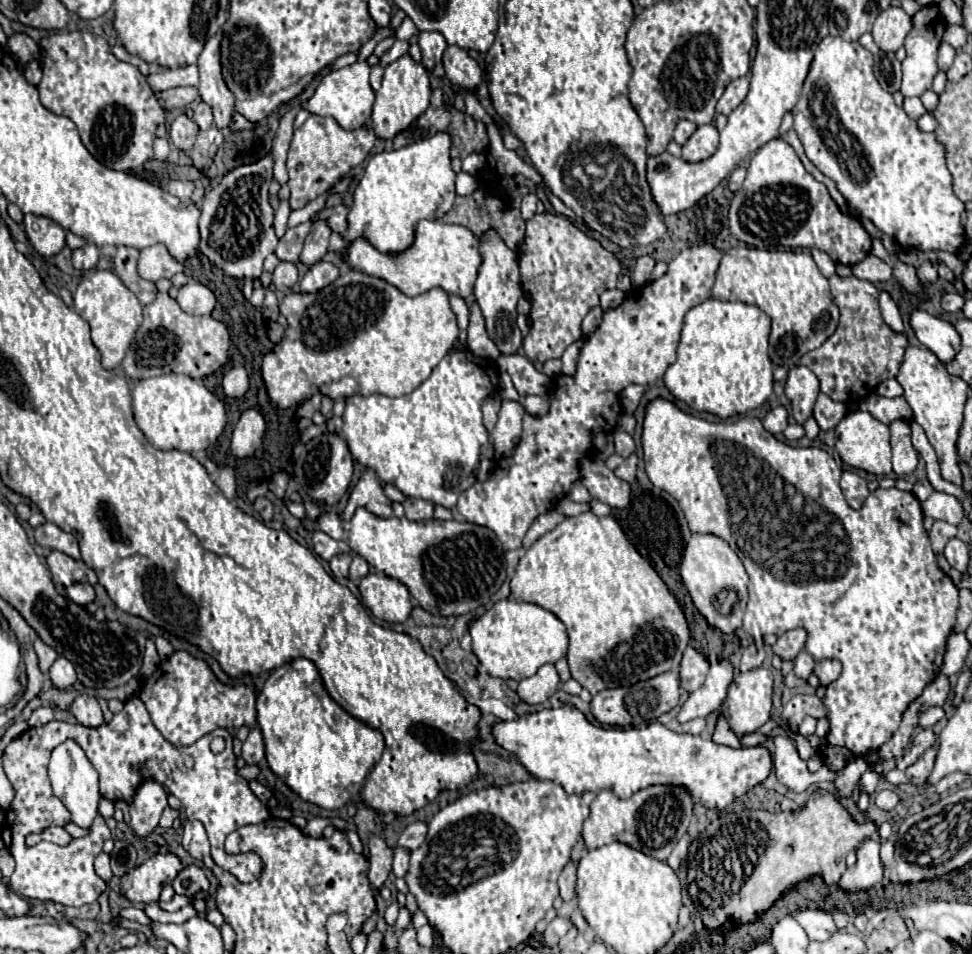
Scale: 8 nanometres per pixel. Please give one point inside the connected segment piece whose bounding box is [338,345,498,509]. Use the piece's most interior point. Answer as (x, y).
(428, 443)

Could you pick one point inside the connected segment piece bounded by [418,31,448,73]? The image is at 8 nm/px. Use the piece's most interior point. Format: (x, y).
(432, 44)

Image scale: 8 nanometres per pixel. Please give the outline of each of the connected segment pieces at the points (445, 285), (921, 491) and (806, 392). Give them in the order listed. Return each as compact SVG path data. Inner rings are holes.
M418 221L414 243L400 253L380 253L376 247L370 245L366 237L358 237L344 247L340 257L352 269L380 277L398 287L408 297L420 295L432 287L442 287L446 293L468 297L474 289L480 267L476 235L462 225L448 225L444 221Z
M923 479L914 484L912 492L920 502L925 501L933 493L933 488L927 479Z
M794 367L786 379L786 397L792 403L792 415L798 425L804 425L812 417L816 397L820 393L818 377L808 367Z

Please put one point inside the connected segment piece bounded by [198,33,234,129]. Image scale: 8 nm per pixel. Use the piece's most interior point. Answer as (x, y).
(213, 90)

